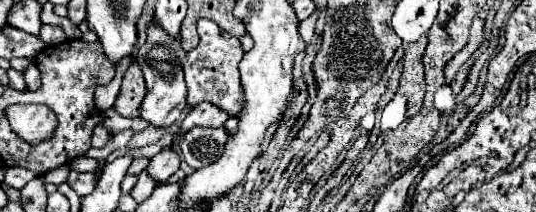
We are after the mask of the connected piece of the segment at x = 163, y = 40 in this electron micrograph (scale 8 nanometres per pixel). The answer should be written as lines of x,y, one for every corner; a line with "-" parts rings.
150,21
146,29
146,43
138,47
136,51
136,63
140,65
144,77
148,79
148,93
140,107
140,117
152,123
154,127
170,127
174,121
178,121
182,109
186,107
186,83
182,73
182,59
184,49
180,47
178,37
170,37
158,21

